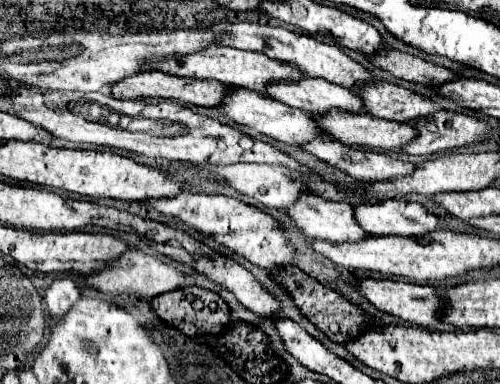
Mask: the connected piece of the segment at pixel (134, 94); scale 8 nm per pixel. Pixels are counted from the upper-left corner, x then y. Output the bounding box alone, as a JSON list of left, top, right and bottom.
[111,73,225,107]

